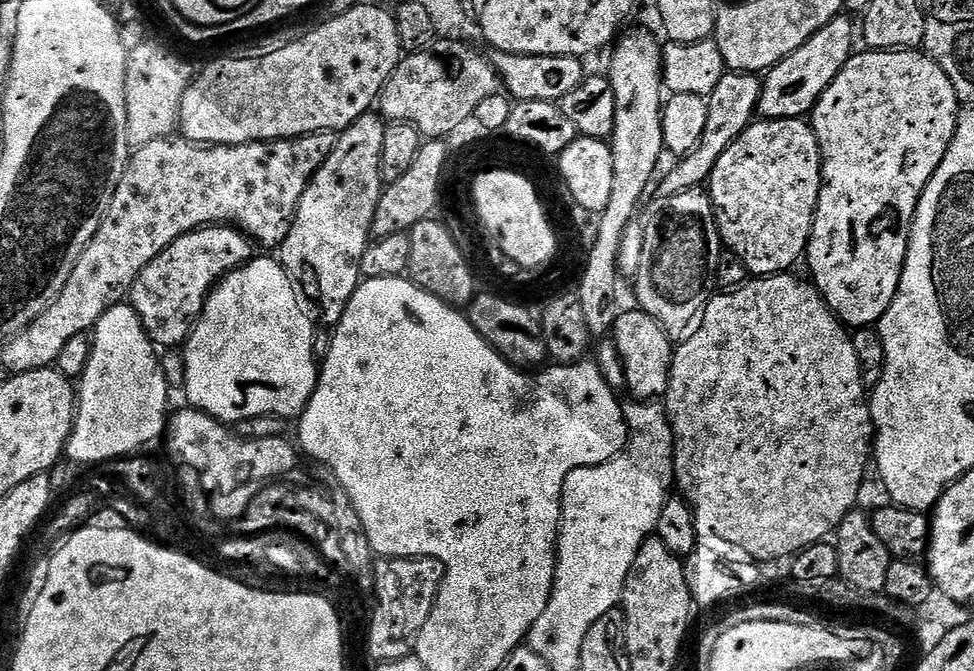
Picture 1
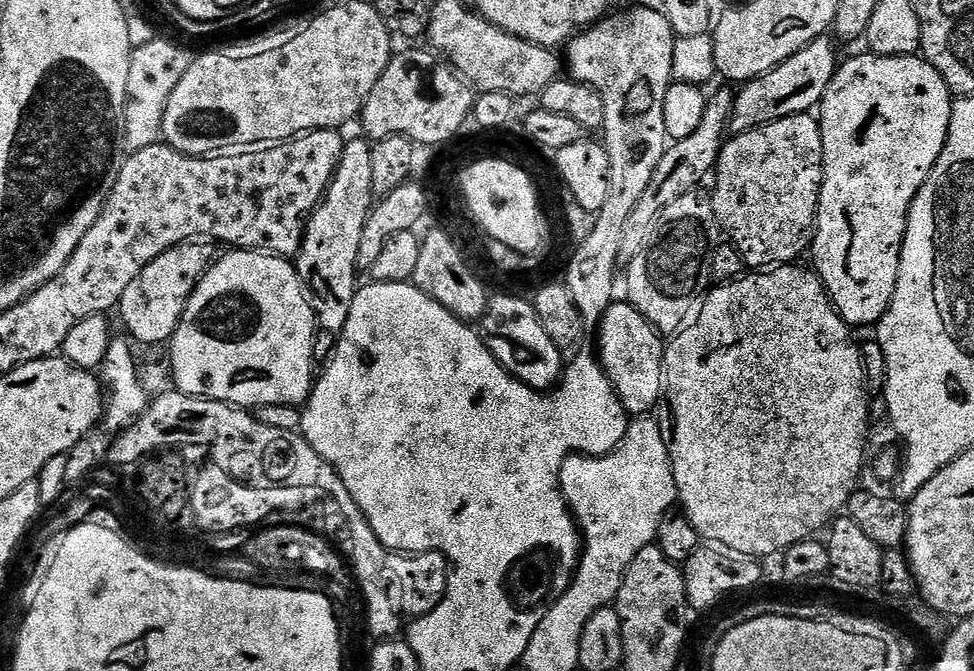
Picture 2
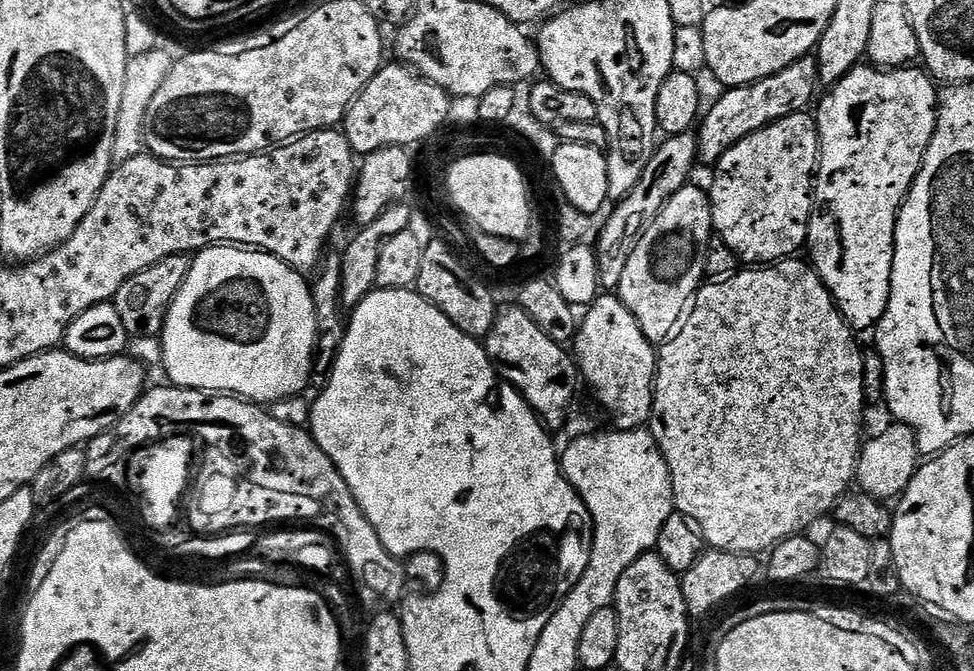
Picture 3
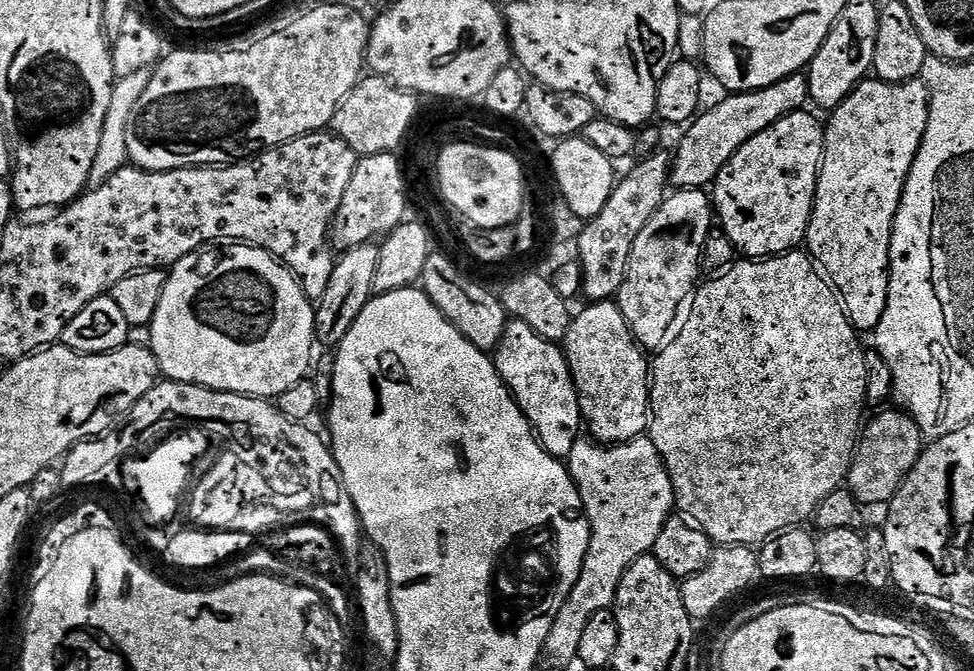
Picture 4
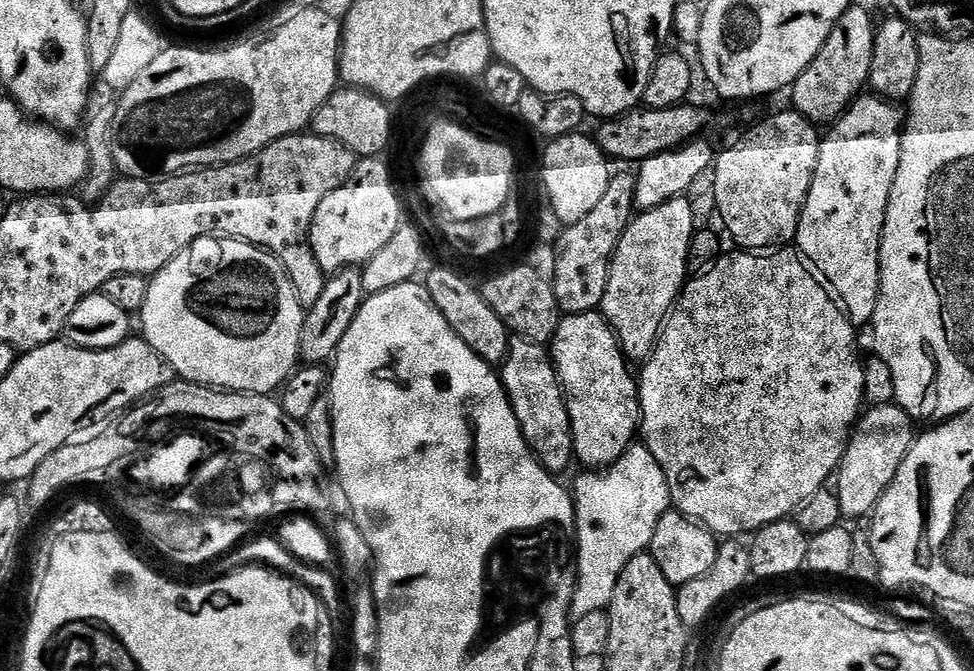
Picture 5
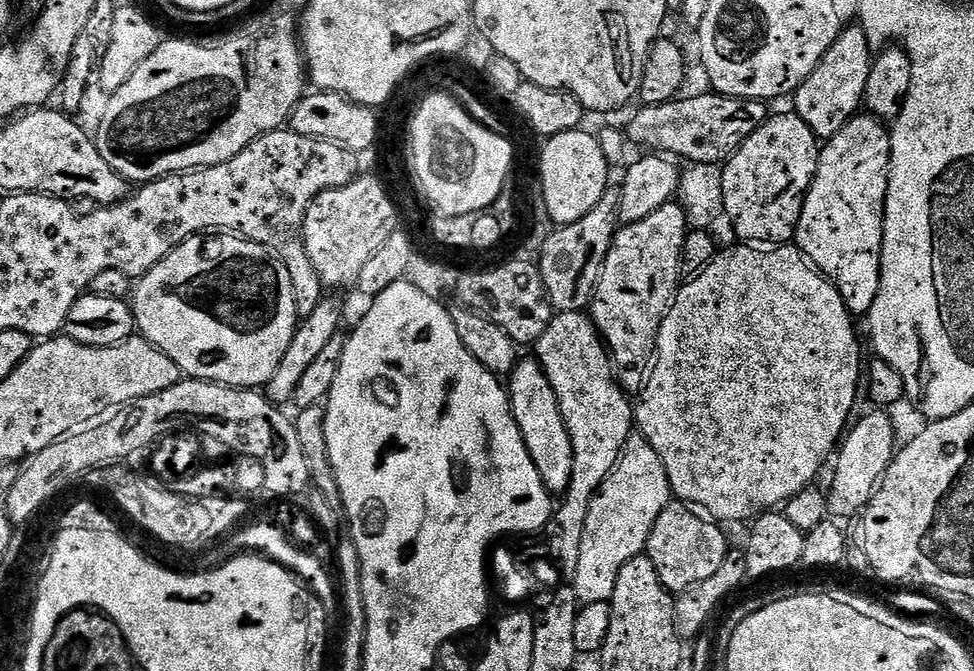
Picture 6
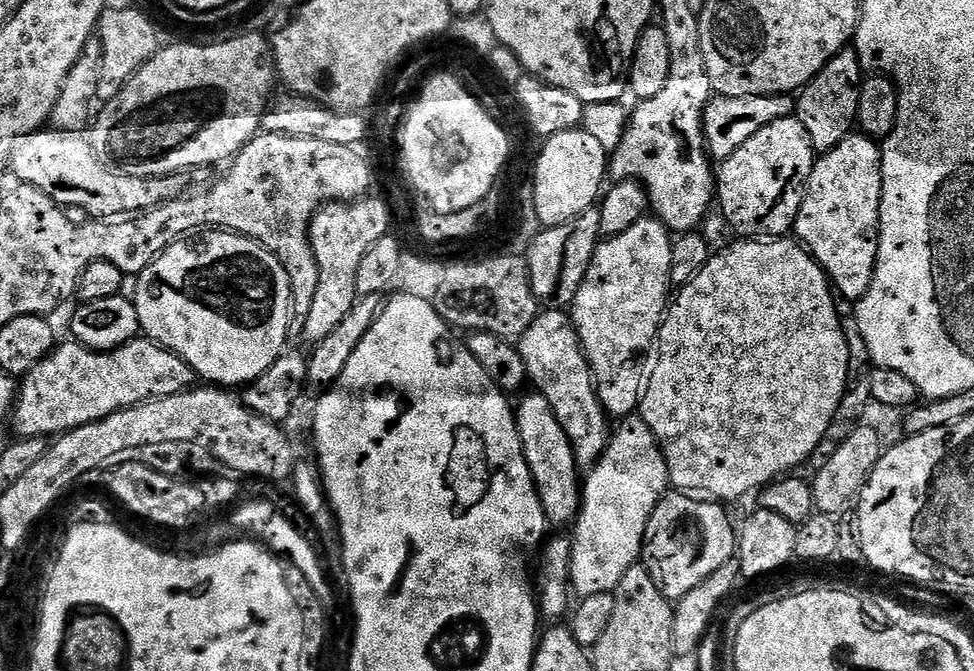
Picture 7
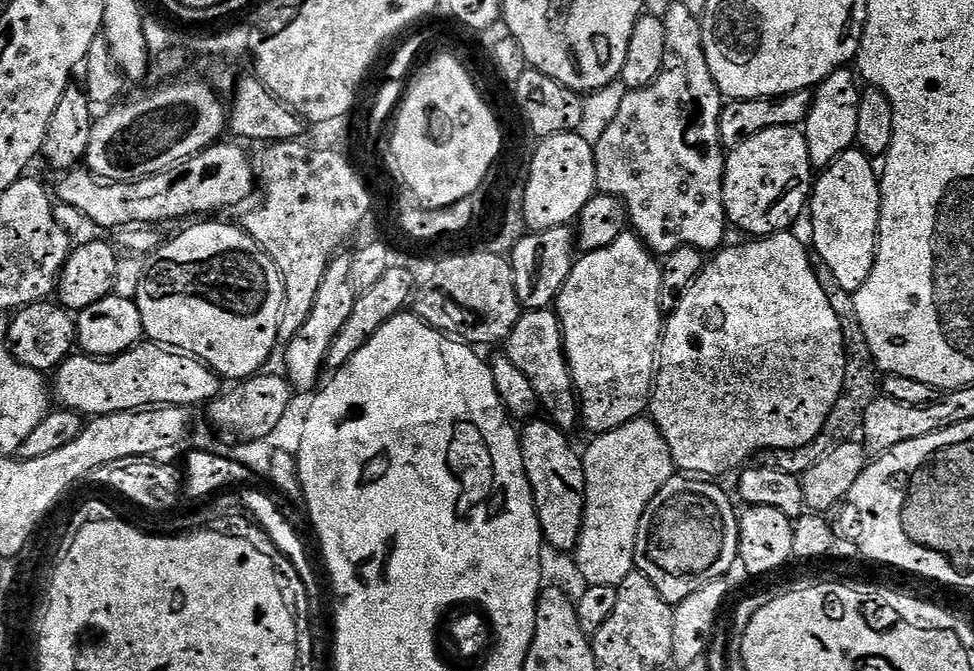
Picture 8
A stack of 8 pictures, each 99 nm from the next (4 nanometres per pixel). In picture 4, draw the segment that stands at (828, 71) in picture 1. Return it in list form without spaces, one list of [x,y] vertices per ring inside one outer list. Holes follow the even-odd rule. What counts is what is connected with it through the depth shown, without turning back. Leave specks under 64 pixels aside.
[[[804,74],[788,76],[782,82],[774,82],[774,86],[766,86],[757,92],[737,92],[723,97],[712,109],[701,111],[687,125],[684,137],[676,148],[676,157],[670,160],[670,180],[677,189],[707,189],[715,181],[716,176],[730,162],[730,158],[742,145],[750,142],[762,130],[774,126],[791,112],[801,111],[809,103],[808,77]]]

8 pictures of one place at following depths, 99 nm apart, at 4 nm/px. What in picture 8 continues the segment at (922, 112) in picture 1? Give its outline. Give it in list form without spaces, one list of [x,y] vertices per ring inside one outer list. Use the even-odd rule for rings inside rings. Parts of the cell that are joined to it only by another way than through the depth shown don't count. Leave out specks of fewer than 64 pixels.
[[[853,146],[848,149],[848,151],[843,152],[842,155],[839,156],[831,164],[828,168],[823,169],[815,177],[813,186],[812,186],[812,195],[810,197],[810,216],[812,212],[812,244],[811,247],[814,249],[816,247],[815,255],[819,257],[821,256],[824,259],[824,264],[828,267],[828,272],[830,275],[836,279],[836,284],[841,293],[844,294],[854,294],[858,291],[861,286],[866,282],[866,278],[870,278],[870,270],[874,266],[874,262],[876,261],[876,241],[880,238],[880,177],[878,175],[878,168],[874,165],[873,157],[869,156],[868,153],[860,151],[859,147]]]

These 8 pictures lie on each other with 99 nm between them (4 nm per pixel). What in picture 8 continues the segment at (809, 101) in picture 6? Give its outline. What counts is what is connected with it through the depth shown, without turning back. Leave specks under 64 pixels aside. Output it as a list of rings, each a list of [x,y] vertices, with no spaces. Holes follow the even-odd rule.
[[[848,66],[840,68],[834,74],[826,77],[822,83],[816,85],[812,110],[802,125],[813,169],[828,168],[843,152],[856,144],[861,91],[857,73]],[[856,80],[858,85],[856,85]]]

